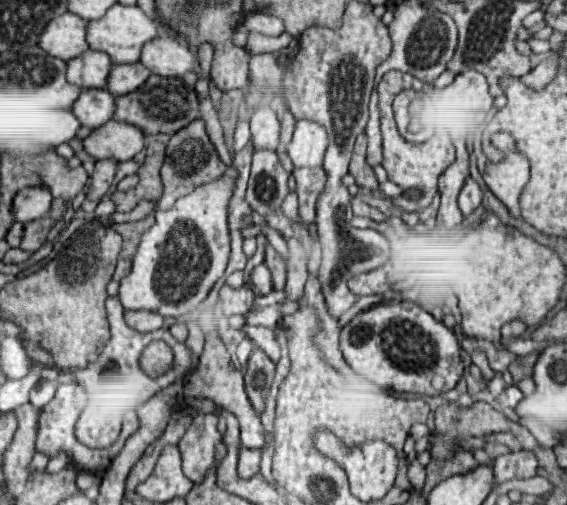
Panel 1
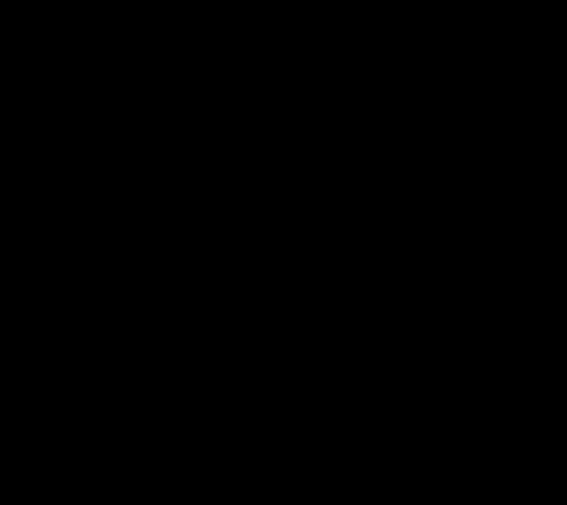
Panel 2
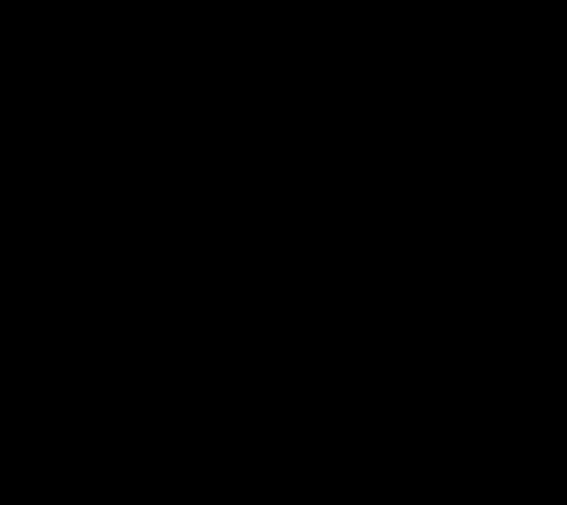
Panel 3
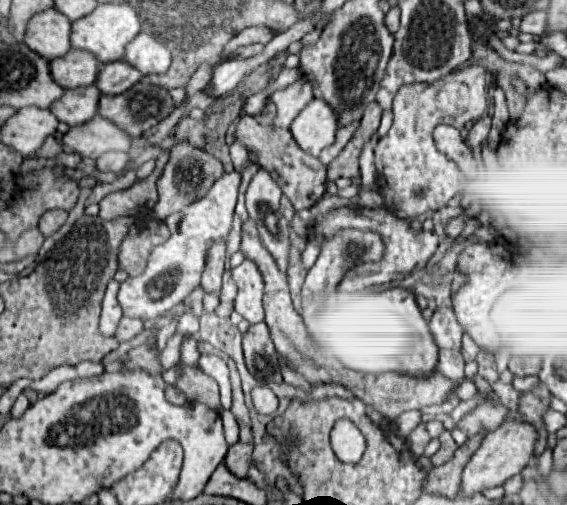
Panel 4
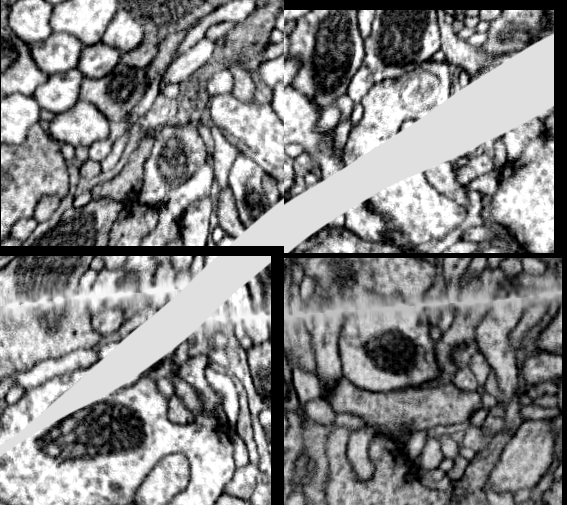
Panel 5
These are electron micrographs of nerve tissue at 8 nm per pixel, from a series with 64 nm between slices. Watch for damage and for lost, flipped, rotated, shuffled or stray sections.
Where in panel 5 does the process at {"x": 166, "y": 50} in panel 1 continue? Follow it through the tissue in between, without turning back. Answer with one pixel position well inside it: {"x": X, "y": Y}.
{"x": 122, "y": 32}

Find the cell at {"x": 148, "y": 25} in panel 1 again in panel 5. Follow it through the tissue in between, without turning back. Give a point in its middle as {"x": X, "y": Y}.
{"x": 87, "y": 15}

